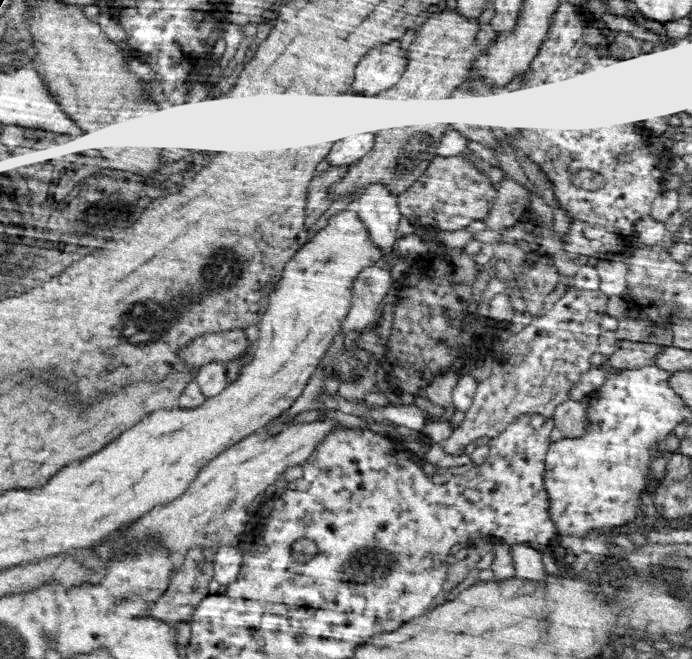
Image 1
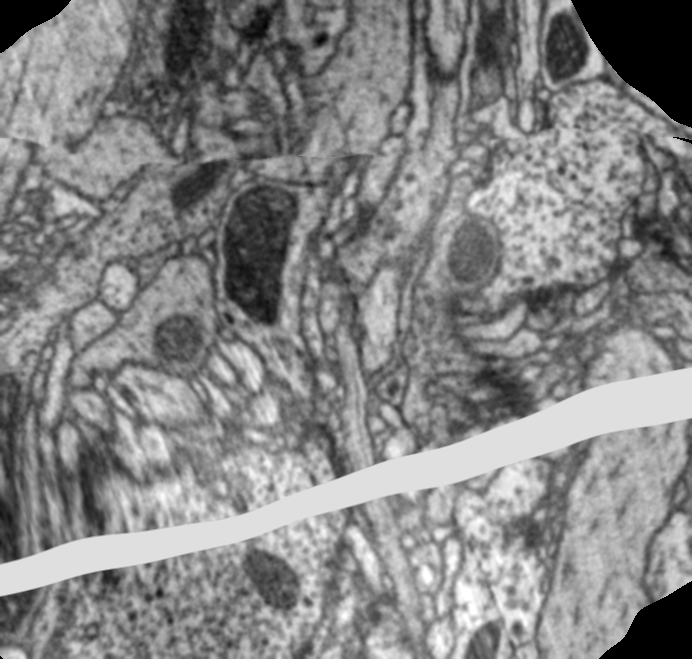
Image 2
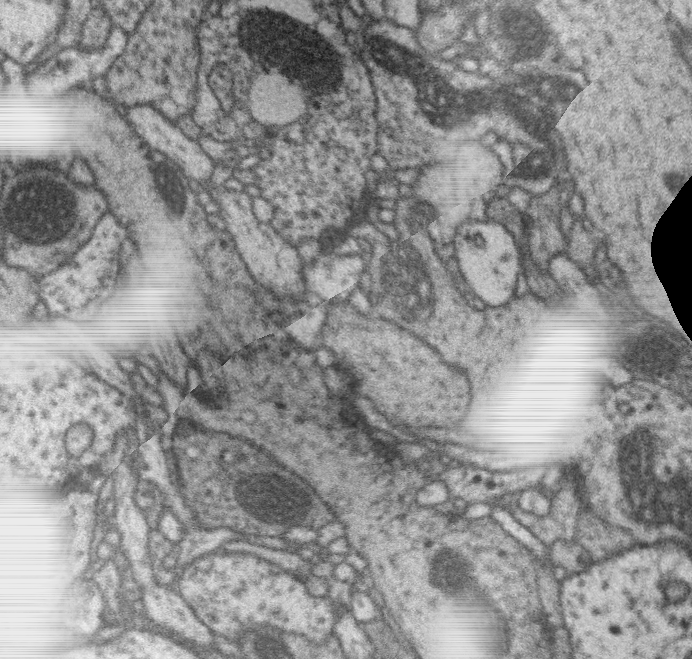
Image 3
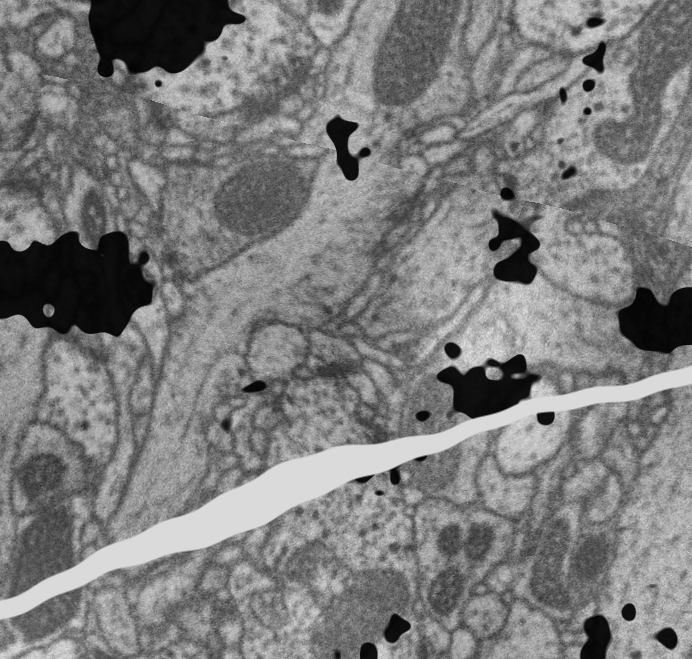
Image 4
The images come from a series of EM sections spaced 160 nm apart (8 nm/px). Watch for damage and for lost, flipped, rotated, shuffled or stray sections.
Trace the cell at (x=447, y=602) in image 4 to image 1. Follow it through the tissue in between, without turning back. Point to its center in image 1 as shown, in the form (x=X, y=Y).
(x=453, y=191)

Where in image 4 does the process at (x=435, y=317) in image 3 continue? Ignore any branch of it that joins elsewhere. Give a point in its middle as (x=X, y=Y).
(x=443, y=422)

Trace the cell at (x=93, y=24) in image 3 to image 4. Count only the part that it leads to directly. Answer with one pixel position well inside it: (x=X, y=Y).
(x=118, y=627)

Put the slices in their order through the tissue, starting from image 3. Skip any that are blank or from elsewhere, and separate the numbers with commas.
3, 4, 2, 1

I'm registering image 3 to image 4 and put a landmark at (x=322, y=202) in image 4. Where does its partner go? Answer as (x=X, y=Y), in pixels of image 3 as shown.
(x=331, y=489)

